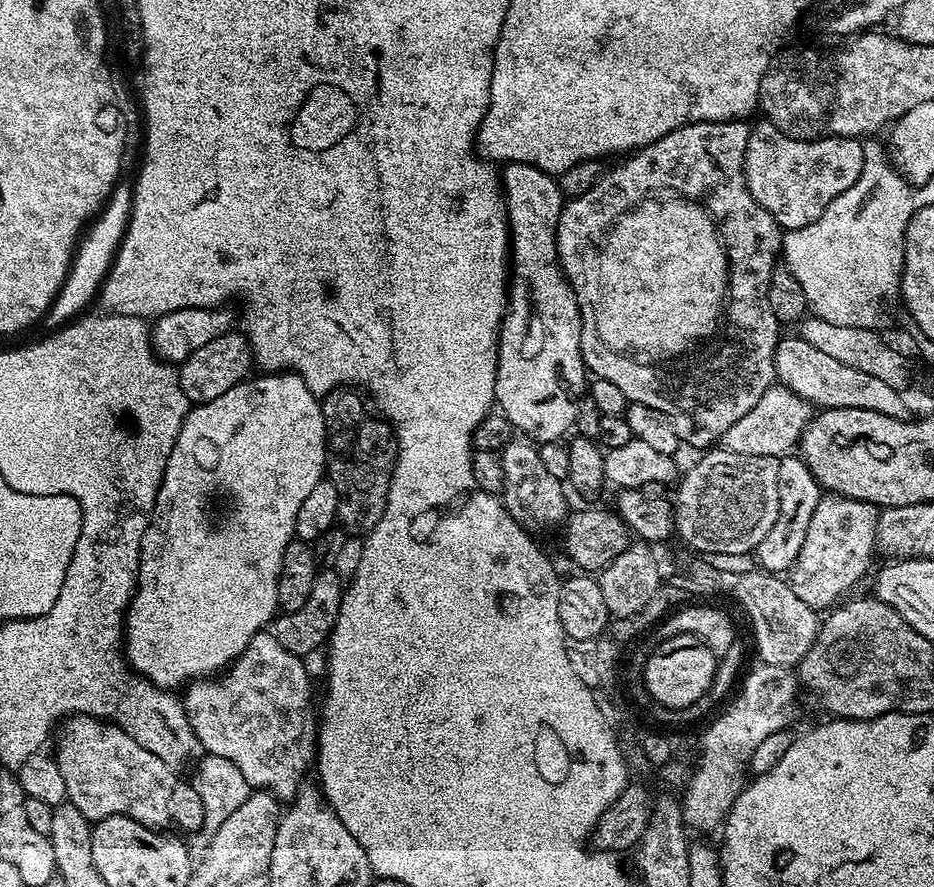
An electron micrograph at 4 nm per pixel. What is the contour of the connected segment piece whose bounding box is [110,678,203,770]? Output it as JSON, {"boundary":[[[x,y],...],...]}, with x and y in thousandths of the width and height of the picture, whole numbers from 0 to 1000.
{"boundary":[[[153,764],[133,767],[131,782],[125,787],[118,806],[120,806],[119,811],[135,828],[139,829],[139,832],[143,832],[161,850],[166,850],[172,855],[180,866],[191,868],[191,865],[199,860],[204,853],[211,856],[217,849],[211,829],[208,828],[208,823],[199,809],[194,786],[181,777],[167,775]]]}

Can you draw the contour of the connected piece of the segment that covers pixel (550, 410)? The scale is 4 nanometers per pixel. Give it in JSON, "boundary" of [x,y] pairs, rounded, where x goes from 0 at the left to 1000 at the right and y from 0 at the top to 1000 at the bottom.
{"boundary":[[[541,184],[539,189],[537,224],[540,238],[544,240],[548,299],[544,346],[540,353],[540,363],[535,366],[535,386],[531,393],[530,454],[534,463],[539,464],[542,471],[546,471],[554,488],[560,489],[566,497],[589,501],[607,493],[613,486],[617,458],[627,442],[627,416],[623,396],[620,395],[623,366],[621,343],[617,339],[616,327],[604,312],[605,303],[601,301],[595,286],[594,257],[597,255],[597,241],[603,236],[606,222],[600,215],[594,197],[566,185]]]}

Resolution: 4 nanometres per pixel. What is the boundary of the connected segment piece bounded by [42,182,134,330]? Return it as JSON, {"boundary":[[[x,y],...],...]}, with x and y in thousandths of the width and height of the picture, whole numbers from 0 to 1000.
{"boundary":[[[125,206],[123,214],[116,223],[116,229],[108,234],[107,242],[95,251],[88,269],[82,274],[77,291],[77,301],[73,304],[73,312],[45,357],[45,365],[48,365],[51,372],[59,372],[74,364],[78,359],[85,357],[93,348],[90,346],[97,338],[104,337],[111,312],[115,311],[120,294],[124,292],[124,283],[128,280],[128,272],[132,271],[133,262],[137,257],[137,247],[141,245],[143,212],[140,206],[133,206]]]}

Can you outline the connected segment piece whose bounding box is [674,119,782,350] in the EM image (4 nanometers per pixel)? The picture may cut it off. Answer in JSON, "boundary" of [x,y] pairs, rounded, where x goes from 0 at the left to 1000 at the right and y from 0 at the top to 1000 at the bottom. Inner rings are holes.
{"boundary":[[[796,134],[749,135],[722,149],[724,153],[754,153],[754,167],[758,167],[758,162],[767,167],[767,171],[754,171],[754,176],[758,176],[762,185],[771,185],[771,189],[767,189],[767,198],[775,194],[775,198],[771,198],[771,207],[754,207],[749,216],[741,216],[741,207],[745,207],[741,198],[745,198],[745,194],[732,194],[732,198],[737,198],[737,203],[732,203],[737,212],[732,212],[728,220],[745,227],[766,248],[771,269],[777,276],[779,307],[784,310],[784,356],[790,365],[801,368],[805,374],[805,388],[816,395],[816,372],[837,372],[837,365],[824,349],[821,335],[825,309],[837,289],[837,258],[835,251],[803,220],[800,210],[788,212],[788,207],[779,203],[779,198],[793,198],[797,195],[797,170],[803,148],[802,141],[797,139]],[[758,153],[762,153],[762,158],[758,158]]]}

